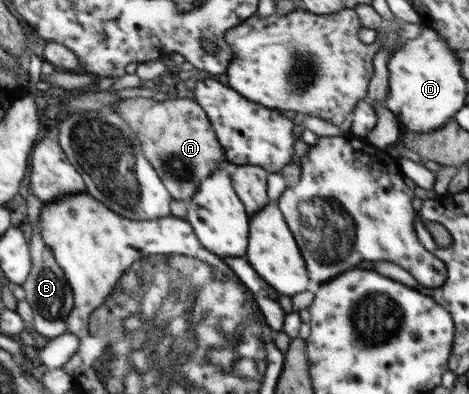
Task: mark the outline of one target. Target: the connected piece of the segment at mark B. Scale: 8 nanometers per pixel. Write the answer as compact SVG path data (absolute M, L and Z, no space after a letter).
M27 185L27 213L32 226L32 238L29 244L31 254L31 265L29 275L24 281L23 289L25 290L25 298L34 311L33 323L39 340L45 338L53 339L60 336L66 330L67 316L73 307L73 290L67 282L66 275L55 261L54 255L51 254L50 248L44 244L39 227L39 216L43 203L39 201L32 192L31 186Z

